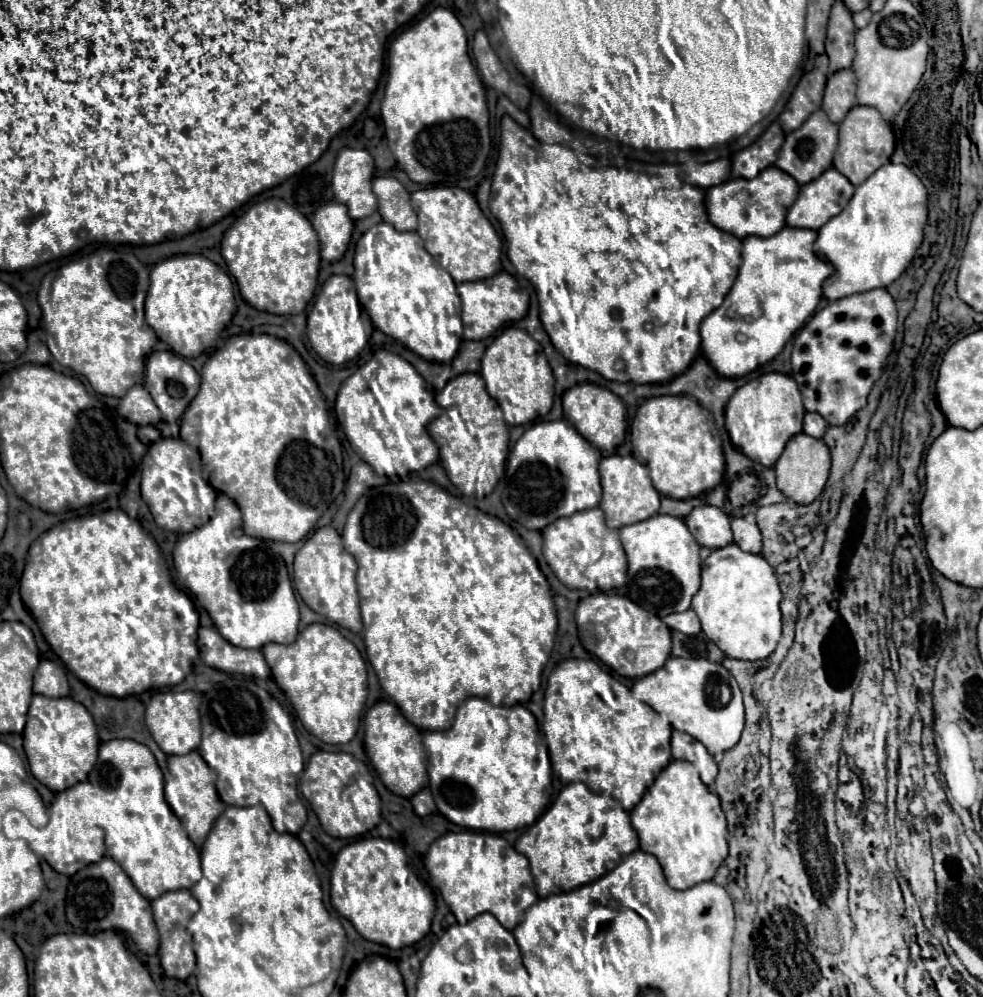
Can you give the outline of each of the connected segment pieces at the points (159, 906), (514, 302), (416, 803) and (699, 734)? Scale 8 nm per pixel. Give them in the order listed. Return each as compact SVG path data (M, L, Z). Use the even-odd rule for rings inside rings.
M179 889L163 893L161 897L152 900L151 910L154 921L157 923L158 933L161 935L161 947L158 953L165 975L175 979L187 979L195 971L195 953L191 945L191 935L185 929L191 917L199 911L199 901L195 901L195 897L191 895L191 889Z
M497 273L495 277L489 277L483 281L459 283L457 293L463 303L461 319L465 327L465 339L473 339L473 341L487 339L505 323L523 319L523 315L527 315L527 309L529 309L529 293L523 291L519 281L509 273Z
M429 787L421 789L419 793L415 793L415 795L411 797L411 803L413 803L415 813L417 813L417 815L421 815L421 817L425 817L425 815L429 815L429 813L435 813L435 811L437 811L437 807L435 807L435 803L433 803L433 797L431 797Z
M669 657L661 669L637 679L631 691L635 699L651 705L659 713L667 713L675 729L685 731L701 741L711 755L719 755L737 745L745 725L741 689L733 687L735 683L731 679L731 673L721 663L713 663L709 659ZM723 687L731 689L729 701L721 701Z

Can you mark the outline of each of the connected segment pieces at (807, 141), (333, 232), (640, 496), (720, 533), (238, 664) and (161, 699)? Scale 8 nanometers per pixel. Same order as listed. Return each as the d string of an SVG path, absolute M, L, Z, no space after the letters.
M819 109L799 129L791 131L785 137L785 143L779 151L779 159L775 161L775 165L789 173L799 185L805 185L831 167L835 149L837 149L837 125L829 121L829 117Z
M325 203L311 219L313 229L319 235L321 259L339 261L351 241L353 221L347 215L347 207L341 203Z
M631 455L605 457L599 463L599 475L601 475L601 487L603 487L603 499L601 499L599 507L605 513L607 527L619 529L623 525L645 521L659 511L659 493L651 483L649 469L645 465L641 465L635 457L631 457Z
M699 505L685 517L685 523L695 541L709 549L719 549L733 541L729 517L719 507Z
M199 627L197 647L201 659L213 669L259 679L267 679L271 675L269 665L265 663L265 657L259 649L235 647L225 641L213 627Z
M167 691L167 693L155 693L151 697L145 711L145 725L165 755L183 755L199 747L201 743L199 705L201 695L195 691L181 691L181 693Z

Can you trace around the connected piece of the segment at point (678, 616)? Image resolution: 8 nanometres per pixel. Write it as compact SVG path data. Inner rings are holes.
M687 609L687 611L681 611L681 613L671 613L671 615L663 617L663 623L669 629L685 633L685 635L695 635L695 633L701 631L701 623L699 623L693 609Z

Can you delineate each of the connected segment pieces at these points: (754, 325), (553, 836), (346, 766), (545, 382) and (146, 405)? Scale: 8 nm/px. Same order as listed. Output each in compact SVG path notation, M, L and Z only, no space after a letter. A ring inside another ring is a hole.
M783 227L779 233L761 239L761 237L747 237L743 241L743 263L739 267L739 275L735 279L735 285L727 293L723 305L715 309L711 315L707 315L701 323L701 349L705 357L711 361L711 365L717 369L723 377L743 377L755 367L771 361L785 343L805 325L805 321L813 315L815 307L819 305L823 297L823 283L833 275L833 265L825 259L821 259L813 245L817 239L817 231L813 229L793 229ZM737 333L743 333L747 339L737 341Z
M569 783L543 817L539 817L539 821L519 837L515 849L529 859L539 897L549 897L573 891L613 871L625 855L639 849L637 841L629 813L619 805L619 801L593 793L583 783Z
M327 751L313 753L307 767L301 773L299 792L312 810L317 813L321 827L333 837L347 839L347 837L365 835L365 833L373 831L377 827L377 823L381 821L381 799L371 783L371 775L369 775L365 763L361 763L359 759L355 759L349 753L327 753Z
M509 327L487 347L481 361L481 377L485 379L489 395L497 399L503 409L507 425L527 425L551 411L555 379L543 347L525 329Z
M135 385L127 391L119 401L117 413L135 425L157 425L161 421L161 413L143 385Z

